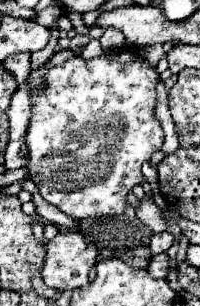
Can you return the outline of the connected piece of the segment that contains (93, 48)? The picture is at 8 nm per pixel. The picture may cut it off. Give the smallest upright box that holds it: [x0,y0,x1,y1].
[81,40,103,60]

